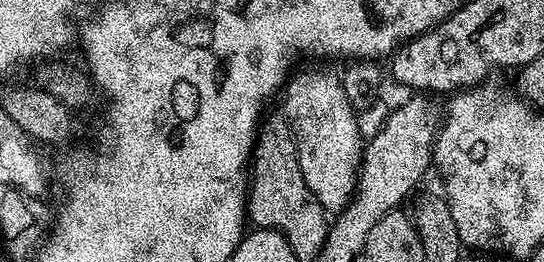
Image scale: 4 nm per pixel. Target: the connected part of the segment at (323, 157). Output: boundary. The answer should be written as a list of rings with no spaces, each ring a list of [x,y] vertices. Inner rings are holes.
[[[304,68],[301,72],[293,71],[290,79],[287,81],[286,87],[283,89],[284,96],[284,112],[283,119],[288,122],[288,129],[292,131],[292,137],[296,143],[298,150],[298,166],[302,166],[302,178],[306,178],[306,186],[310,186],[310,190],[314,194],[314,198],[318,198],[318,202],[328,214],[339,214],[344,211],[344,207],[350,203],[352,197],[356,195],[356,180],[360,177],[360,161],[364,158],[365,137],[360,135],[360,126],[358,122],[357,109],[353,108],[352,103],[346,98],[346,90],[342,83],[341,77],[336,76],[332,72],[327,72],[324,68]]]

